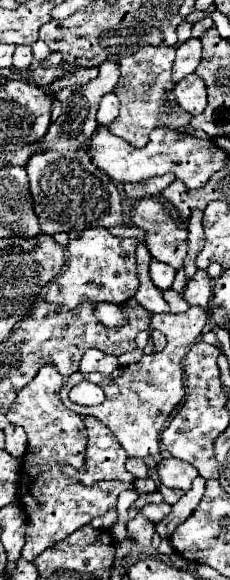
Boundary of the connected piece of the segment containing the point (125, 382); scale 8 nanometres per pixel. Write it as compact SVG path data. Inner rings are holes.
M191 306L183 314L161 313L152 317L147 330L138 334L135 341L137 346L143 349L149 340L153 330L163 332L169 337L165 350L157 354L143 356L139 362L129 366L119 366L111 374L71 374L63 388L61 388L61 402L75 414L81 416L95 416L99 418L117 438L117 442L123 446L127 456L143 460L149 470L157 468L157 462L163 460L161 456L161 430L165 428L171 412L185 396L185 384L183 384L183 360L189 348L201 338L203 328L207 324L207 312L199 306ZM81 380L89 380L105 390L105 402L99 406L73 406L73 402L67 398L69 390L79 384Z

